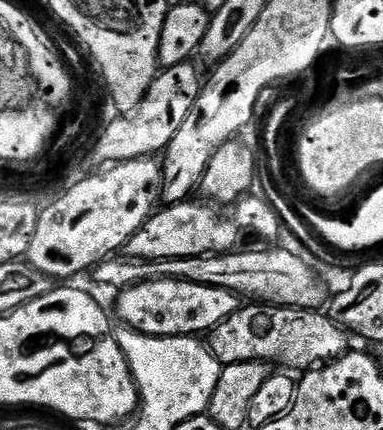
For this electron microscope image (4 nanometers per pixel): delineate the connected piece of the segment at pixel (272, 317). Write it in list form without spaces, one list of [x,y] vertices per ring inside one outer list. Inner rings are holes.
[[[247,304],[233,312],[229,320],[221,320],[221,324],[209,331],[209,349],[220,367],[246,362],[280,362],[283,365],[280,367],[306,372],[342,358],[349,350],[348,335],[343,327],[334,317],[324,314],[313,310],[293,310],[289,306]]]

